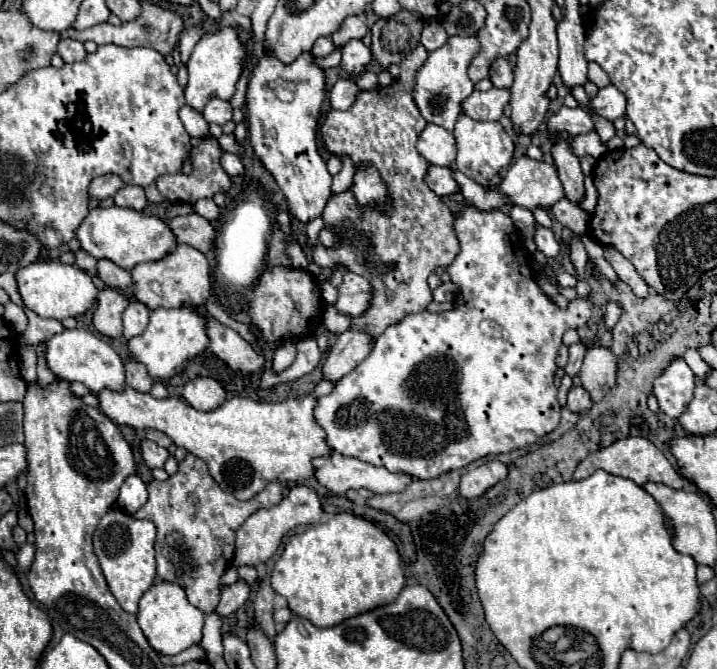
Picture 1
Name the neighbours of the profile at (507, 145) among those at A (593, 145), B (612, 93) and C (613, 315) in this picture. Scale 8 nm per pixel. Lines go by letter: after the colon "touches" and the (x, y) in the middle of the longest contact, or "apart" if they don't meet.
A: apart
B: apart
C: apart

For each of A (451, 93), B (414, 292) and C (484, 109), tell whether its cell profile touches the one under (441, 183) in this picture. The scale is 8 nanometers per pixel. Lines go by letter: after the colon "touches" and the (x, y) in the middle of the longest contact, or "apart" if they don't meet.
A: apart
B: touches (428, 184)
C: apart

